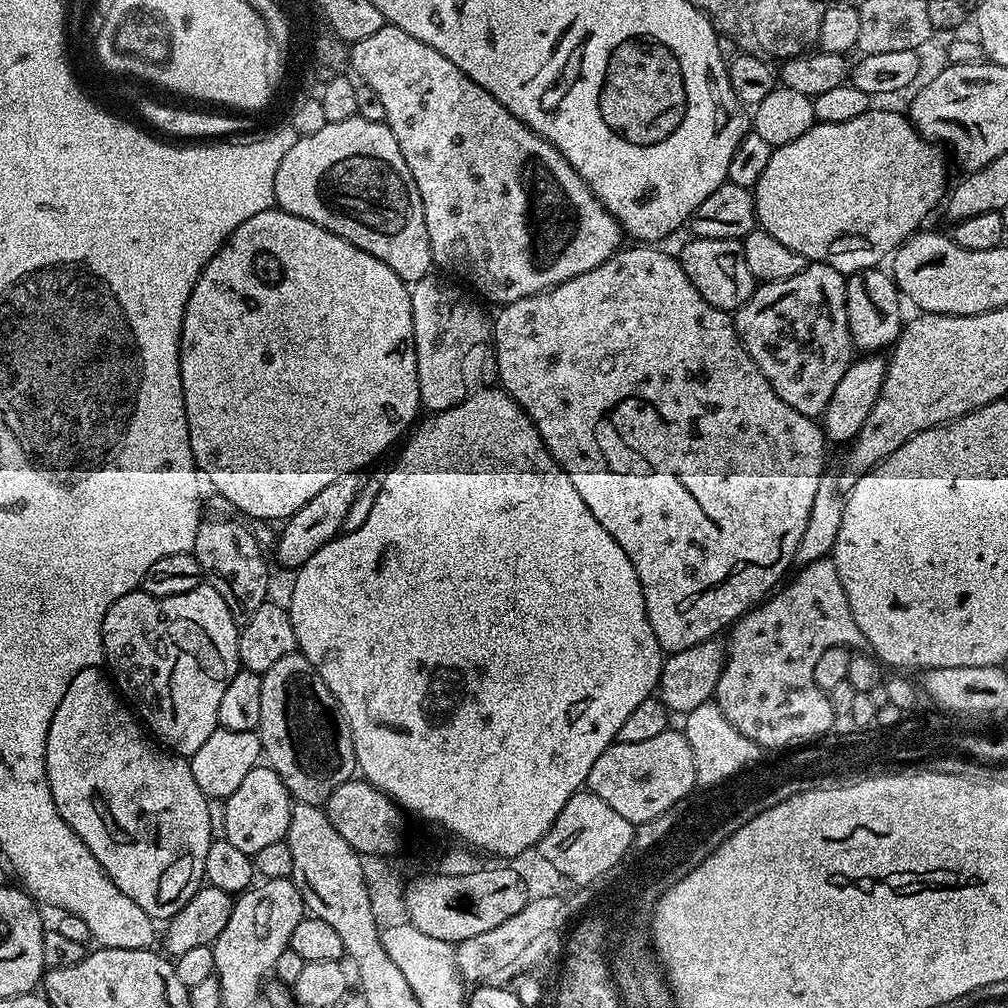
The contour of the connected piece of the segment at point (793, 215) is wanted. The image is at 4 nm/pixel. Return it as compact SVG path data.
M869 110L850 122L817 122L802 138L773 147L770 162L766 162L754 189L759 227L808 261L828 264L845 274L883 265L923 225L920 223L931 214L932 207L945 199L950 179L939 151L943 152L933 141L924 139L902 112Z

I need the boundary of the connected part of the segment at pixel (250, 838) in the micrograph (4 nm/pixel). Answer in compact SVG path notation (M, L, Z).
M257 766L246 774L246 779L223 801L224 828L223 839L230 842L230 846L238 846L248 857L262 850L265 846L285 839L287 826L290 824L291 810L294 801L288 794L288 788L282 778L270 766Z

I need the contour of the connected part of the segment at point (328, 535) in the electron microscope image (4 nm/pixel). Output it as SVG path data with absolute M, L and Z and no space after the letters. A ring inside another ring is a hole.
M360 472L339 476L334 482L330 482L330 486L318 490L318 494L314 494L314 498L306 502L306 506L302 506L295 514L283 521L281 528L284 529L280 534L278 532L274 540L276 560L282 567L289 570L302 567L306 562L310 562L310 558L314 558L314 554L318 554L318 550L322 550L322 546L326 546L341 535L345 527L344 519L347 518L348 511L351 510L352 503L360 492L360 478L362 478Z

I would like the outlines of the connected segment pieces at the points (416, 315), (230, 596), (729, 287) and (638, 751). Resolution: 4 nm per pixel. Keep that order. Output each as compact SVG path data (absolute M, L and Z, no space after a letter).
M429 274L410 288L420 405L430 414L452 408L465 399L474 387L491 383L496 373L495 349L491 344L491 319L478 303L458 288L459 285L450 282L436 277L436 274Z
M201 519L194 538L191 553L196 557L203 579L222 594L222 602L230 606L232 617L240 626L250 622L250 618L254 618L256 611L269 599L268 564L264 561L263 550L255 531L236 520Z
M692 238L681 252L678 259L682 270L686 270L686 278L710 302L710 306L721 308L723 312L735 313L752 296L753 288L758 281L750 274L750 266L746 266L746 254L743 243L739 240L723 240L722 238Z
M680 730L663 732L646 742L612 743L590 766L586 785L587 791L602 798L610 810L618 810L634 826L663 815L691 796L696 787L694 754L690 754L690 742Z

